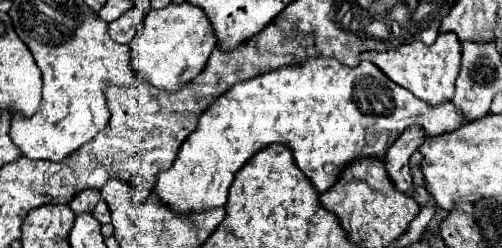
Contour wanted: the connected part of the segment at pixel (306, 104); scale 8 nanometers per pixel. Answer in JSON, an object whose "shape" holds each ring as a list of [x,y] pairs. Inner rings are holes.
{"shape":[[[307,57],[307,61],[299,65],[279,67],[237,83],[223,93],[201,115],[197,129],[181,145],[175,163],[157,175],[157,185],[153,191],[165,205],[183,213],[221,207],[225,205],[235,173],[263,147],[283,143],[293,149],[299,169],[311,179],[315,189],[323,193],[337,181],[341,169],[349,161],[359,157],[383,157],[393,141],[411,125],[421,125],[427,135],[441,135],[459,127],[459,113],[451,109],[449,101],[433,107],[415,99],[405,87],[395,85],[385,73],[375,69],[375,63],[371,61],[361,61],[357,67],[347,67],[331,57]]]}

